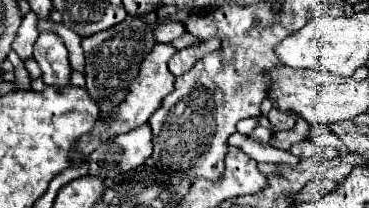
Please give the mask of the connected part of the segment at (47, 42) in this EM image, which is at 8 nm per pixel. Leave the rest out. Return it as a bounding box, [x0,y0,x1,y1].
[34,32,70,86]

